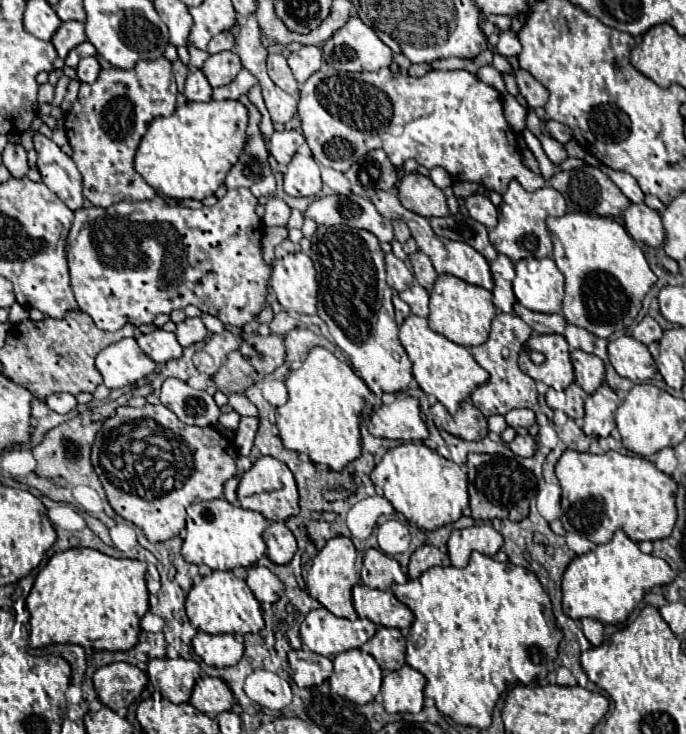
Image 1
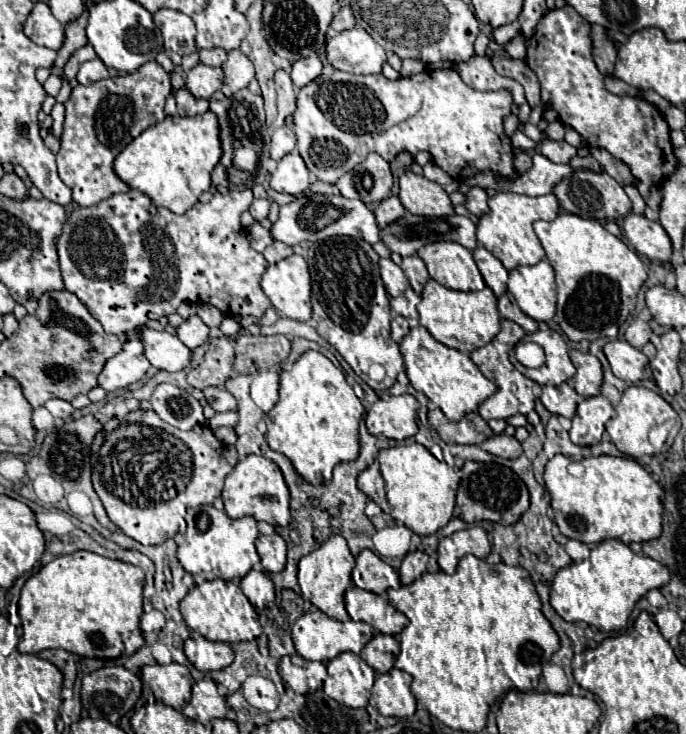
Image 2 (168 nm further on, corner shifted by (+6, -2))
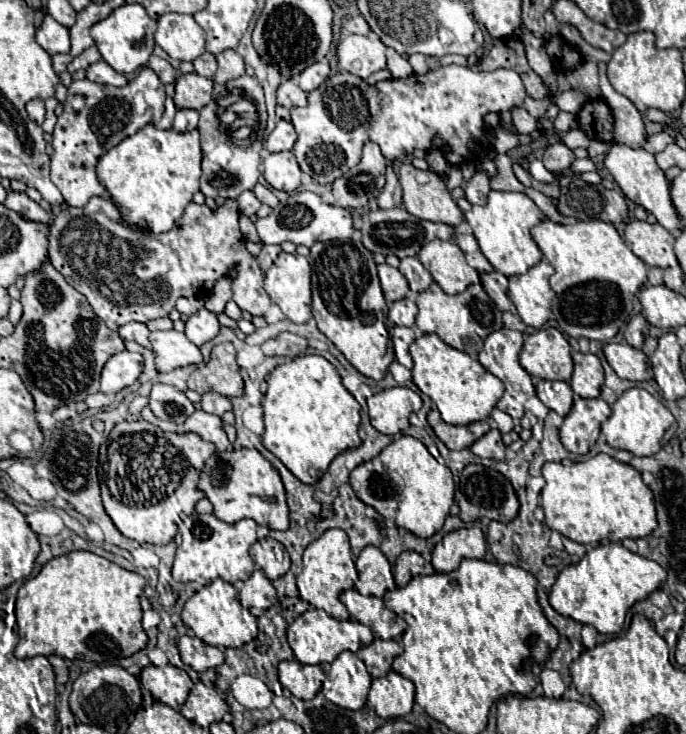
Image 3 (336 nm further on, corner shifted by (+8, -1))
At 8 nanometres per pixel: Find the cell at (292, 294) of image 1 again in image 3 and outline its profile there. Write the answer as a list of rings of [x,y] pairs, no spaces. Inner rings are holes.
[[[282,251],[266,271],[264,289],[290,321],[306,323],[312,317],[310,265],[306,257]]]

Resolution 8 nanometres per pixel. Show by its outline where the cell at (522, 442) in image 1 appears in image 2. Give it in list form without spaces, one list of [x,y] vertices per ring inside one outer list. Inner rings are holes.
[[[496,434],[492,438],[488,438],[486,442],[480,444],[482,450],[486,450],[488,454],[500,456],[500,458],[518,458],[522,454],[522,446],[514,436],[506,436],[506,434]]]

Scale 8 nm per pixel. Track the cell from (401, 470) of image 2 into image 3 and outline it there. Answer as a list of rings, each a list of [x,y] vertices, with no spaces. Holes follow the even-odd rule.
[[[406,435],[392,441],[378,455],[378,463],[368,461],[358,465],[350,473],[350,485],[354,493],[366,505],[374,507],[386,521],[392,521],[398,527],[404,527],[418,537],[432,537],[436,531],[440,531],[448,517],[448,509],[454,503],[452,471],[446,465],[438,463],[428,453],[424,443]],[[386,471],[398,473],[402,479],[402,485],[396,487],[392,479],[384,479]]]

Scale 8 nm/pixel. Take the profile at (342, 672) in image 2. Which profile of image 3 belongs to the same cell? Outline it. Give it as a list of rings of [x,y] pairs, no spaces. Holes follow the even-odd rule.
[[[340,653],[326,671],[328,681],[324,681],[322,693],[328,701],[336,703],[342,709],[358,711],[364,707],[368,689],[370,689],[370,673],[366,665],[352,653]]]

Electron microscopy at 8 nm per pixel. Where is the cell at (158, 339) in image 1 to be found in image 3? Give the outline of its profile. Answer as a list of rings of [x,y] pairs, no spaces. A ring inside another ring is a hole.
[[[152,331],[150,345],[156,355],[158,371],[172,371],[186,365],[202,363],[200,349],[178,331]]]

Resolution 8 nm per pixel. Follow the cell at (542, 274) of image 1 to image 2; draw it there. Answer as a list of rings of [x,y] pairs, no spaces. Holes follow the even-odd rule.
[[[548,260],[534,266],[522,266],[510,272],[508,290],[512,292],[520,310],[536,322],[548,322],[556,312],[556,284],[554,270]]]

